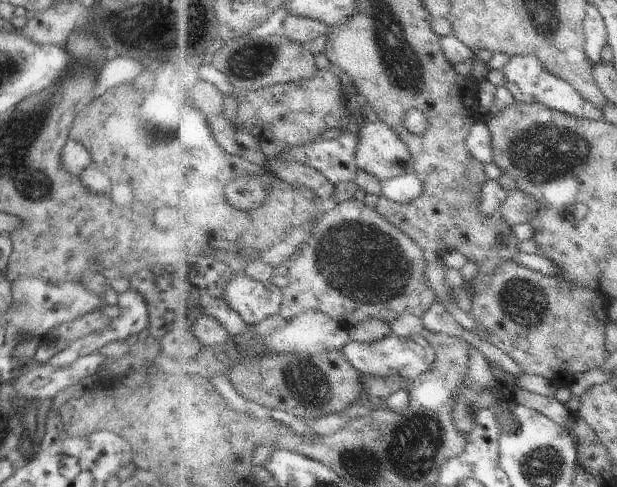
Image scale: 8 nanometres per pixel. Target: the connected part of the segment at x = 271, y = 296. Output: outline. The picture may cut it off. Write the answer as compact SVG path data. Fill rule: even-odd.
M246 267L237 268L234 278L228 284L226 300L239 310L253 330L256 325L270 316L282 313L283 288L270 282L256 280L248 274Z

